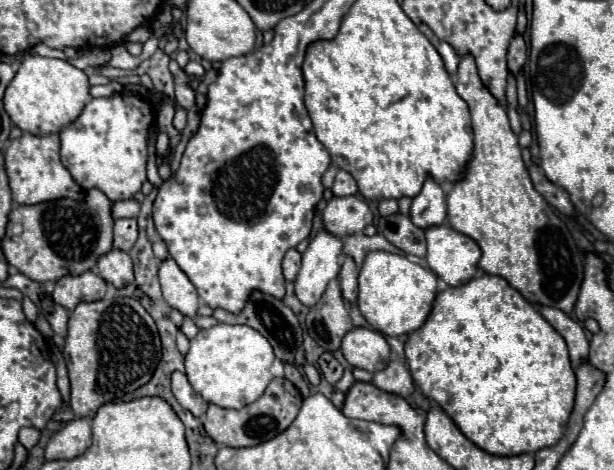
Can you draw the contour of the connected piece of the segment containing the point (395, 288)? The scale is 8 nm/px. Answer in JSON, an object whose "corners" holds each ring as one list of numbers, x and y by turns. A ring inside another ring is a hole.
{"corners":[[370,252,360,268,358,286,362,316,384,336,402,336,418,330,426,322,436,298,436,274,408,260,404,254]]}

